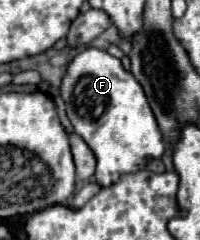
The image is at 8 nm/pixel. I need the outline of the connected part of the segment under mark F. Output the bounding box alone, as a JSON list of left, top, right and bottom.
[61,48,165,186]

